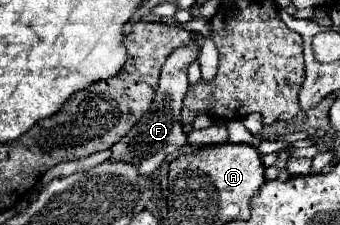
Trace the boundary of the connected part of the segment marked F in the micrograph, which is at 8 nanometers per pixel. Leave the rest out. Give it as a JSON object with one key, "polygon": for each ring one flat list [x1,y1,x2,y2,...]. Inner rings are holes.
{"polygon":[[192,38,188,44,176,48,164,62,160,70,160,82,152,100,152,108,134,124,134,128,112,146,112,160,138,160,138,170,144,176,150,176,158,170,158,166,164,162,164,158,178,148,182,148,188,142,188,136,184,134,184,126,180,122,182,114,182,102,188,90,188,66,198,58,198,44]]}

